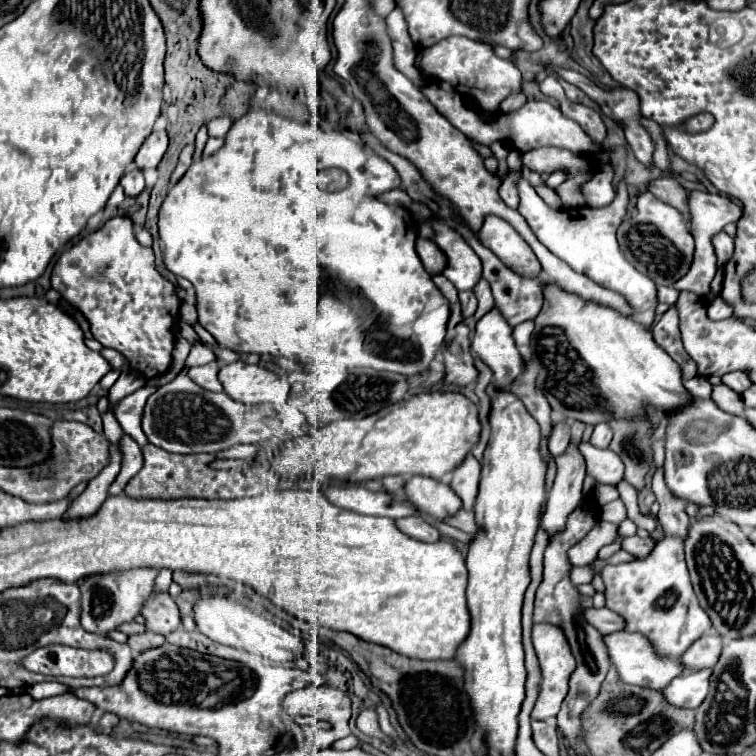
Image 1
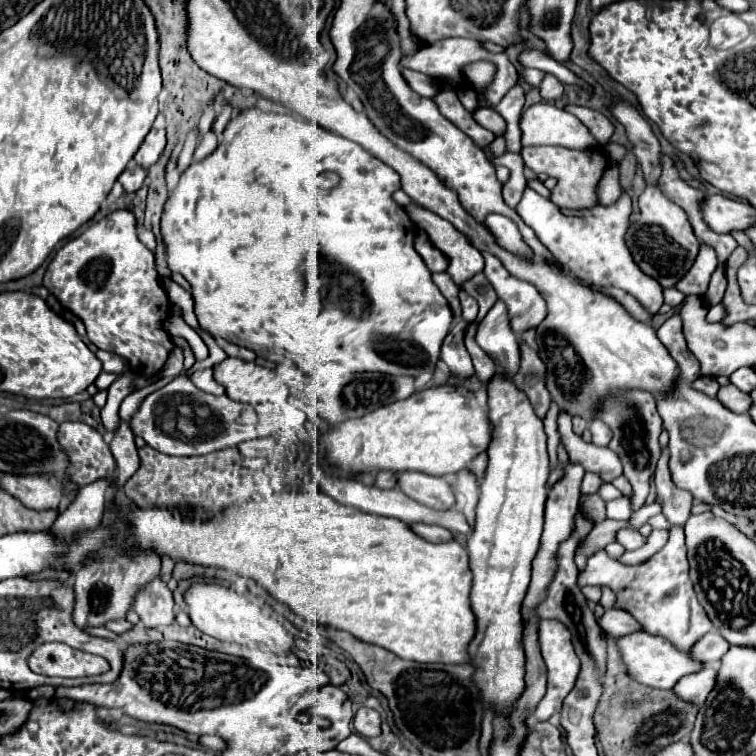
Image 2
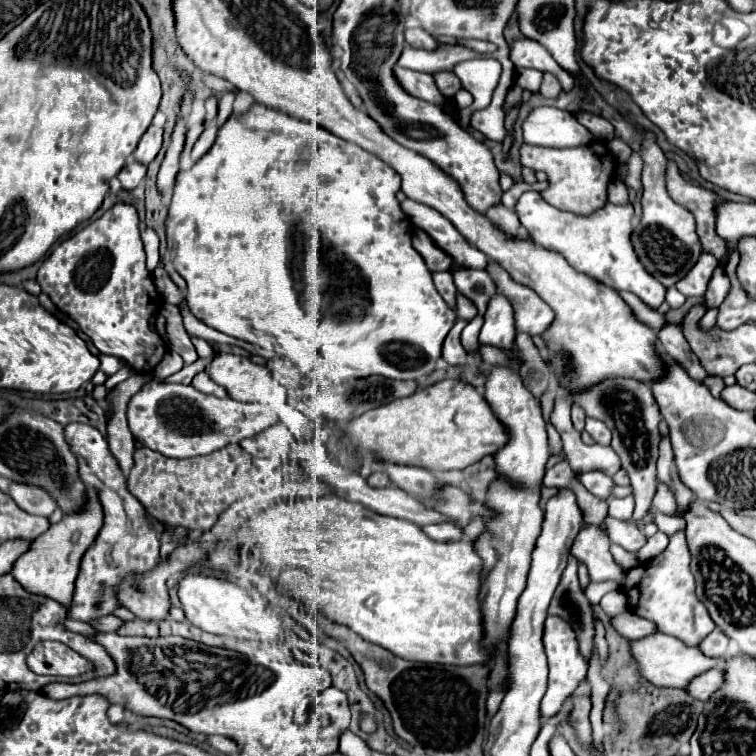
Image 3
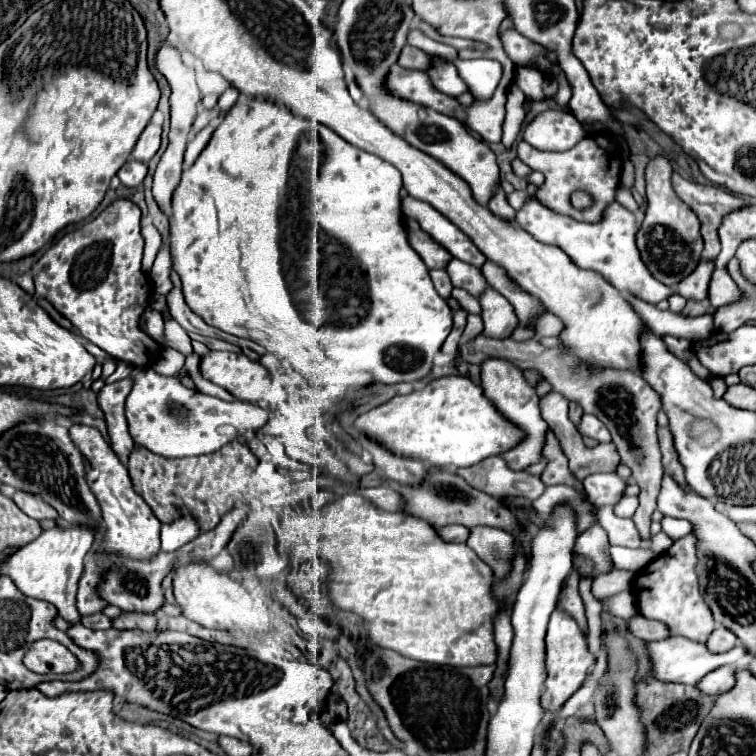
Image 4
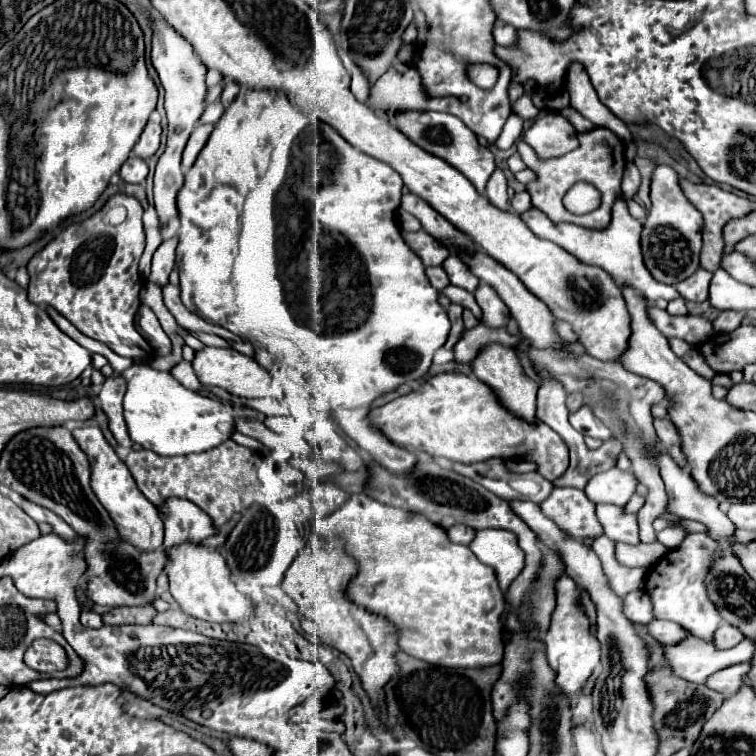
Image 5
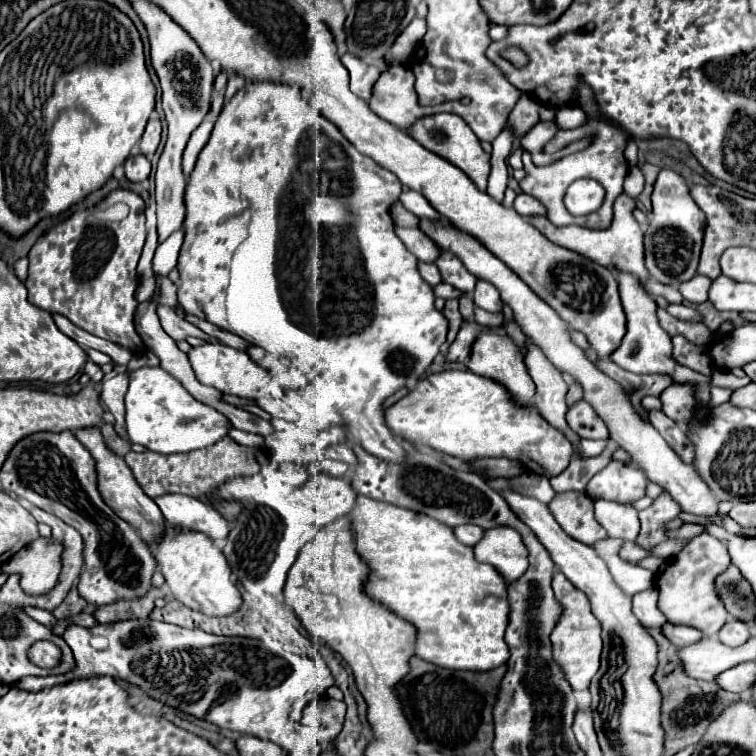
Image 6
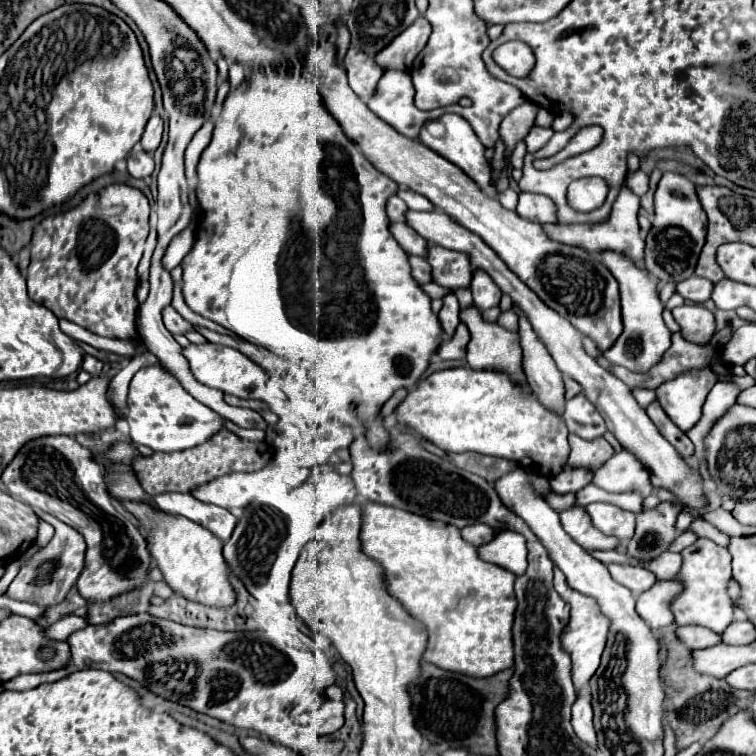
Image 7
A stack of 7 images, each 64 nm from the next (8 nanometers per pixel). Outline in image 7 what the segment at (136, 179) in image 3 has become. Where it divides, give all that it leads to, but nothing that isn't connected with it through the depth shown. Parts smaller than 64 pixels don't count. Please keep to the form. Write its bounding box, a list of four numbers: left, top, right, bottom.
[128,146,154,178]

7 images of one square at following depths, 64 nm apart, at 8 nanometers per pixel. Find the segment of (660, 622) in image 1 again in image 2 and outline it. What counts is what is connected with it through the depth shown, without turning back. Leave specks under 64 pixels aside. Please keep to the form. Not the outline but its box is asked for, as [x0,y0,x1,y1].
[578,526,714,650]

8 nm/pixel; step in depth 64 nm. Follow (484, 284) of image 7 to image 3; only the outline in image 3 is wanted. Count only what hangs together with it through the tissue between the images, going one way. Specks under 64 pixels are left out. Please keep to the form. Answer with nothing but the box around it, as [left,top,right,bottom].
[480,294,516,350]

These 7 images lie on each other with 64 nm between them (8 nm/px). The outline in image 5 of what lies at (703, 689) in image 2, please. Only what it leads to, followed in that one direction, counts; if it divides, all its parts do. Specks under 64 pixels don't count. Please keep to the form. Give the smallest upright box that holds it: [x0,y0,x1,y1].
[706,662,750,696]

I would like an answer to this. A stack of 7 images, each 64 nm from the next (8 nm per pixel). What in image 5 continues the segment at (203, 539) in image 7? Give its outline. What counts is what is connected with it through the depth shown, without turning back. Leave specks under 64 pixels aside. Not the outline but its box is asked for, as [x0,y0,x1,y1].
[166,544,254,624]

